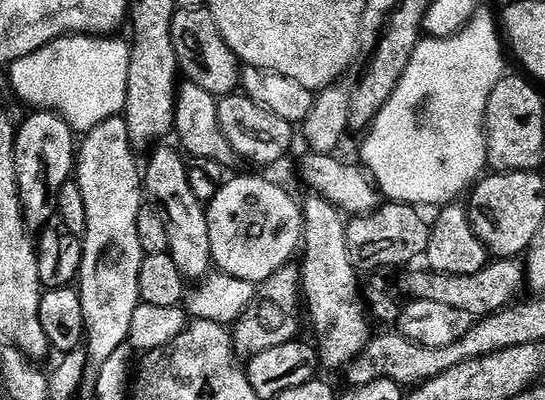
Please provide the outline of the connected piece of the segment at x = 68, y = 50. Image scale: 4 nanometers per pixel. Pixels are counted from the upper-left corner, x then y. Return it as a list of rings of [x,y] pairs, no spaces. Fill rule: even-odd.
[[[71,35],[61,37],[28,56],[29,61],[34,61],[34,65],[30,65],[30,69],[34,69],[34,73],[30,73],[30,89],[34,89],[34,97],[42,93],[42,111],[60,115],[73,132],[80,135],[119,116],[126,107],[131,46],[118,39]]]

